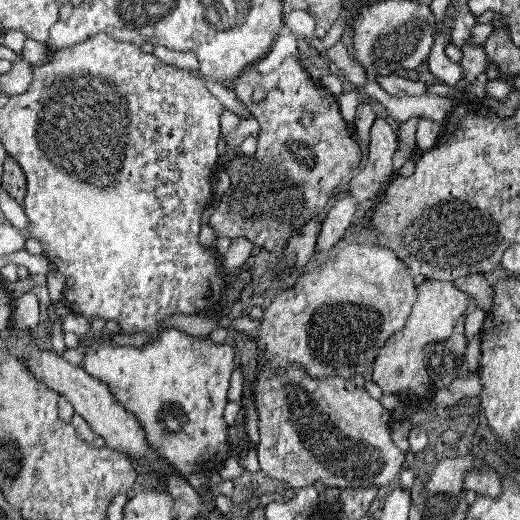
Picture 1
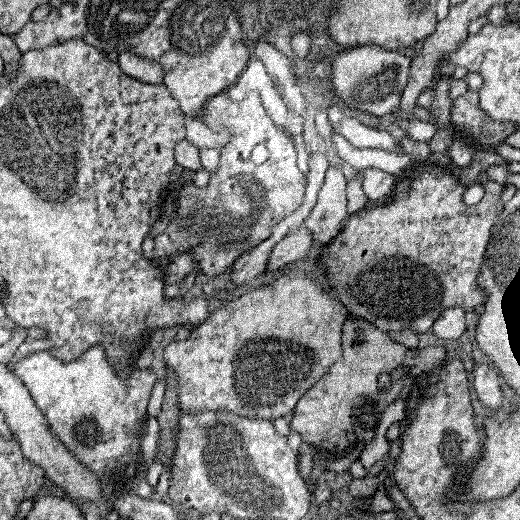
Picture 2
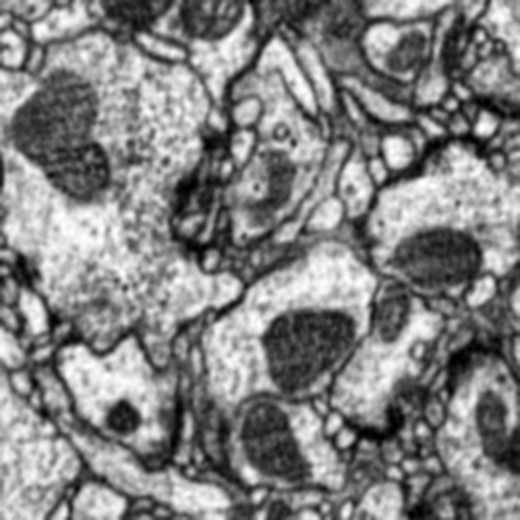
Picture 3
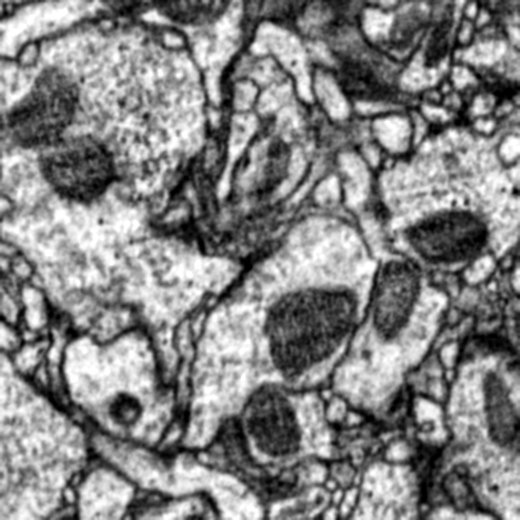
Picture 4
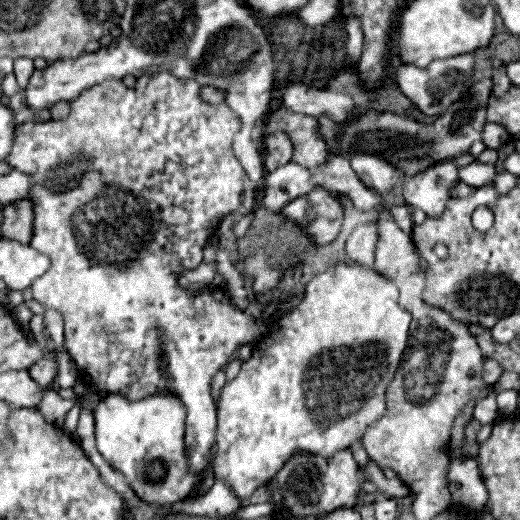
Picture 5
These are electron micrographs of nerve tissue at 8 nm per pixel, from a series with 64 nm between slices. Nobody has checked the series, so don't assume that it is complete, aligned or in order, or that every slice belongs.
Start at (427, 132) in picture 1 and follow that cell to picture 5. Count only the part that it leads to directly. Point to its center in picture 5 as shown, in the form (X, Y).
(432, 192)

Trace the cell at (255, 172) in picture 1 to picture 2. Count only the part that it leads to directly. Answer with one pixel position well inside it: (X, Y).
(237, 210)

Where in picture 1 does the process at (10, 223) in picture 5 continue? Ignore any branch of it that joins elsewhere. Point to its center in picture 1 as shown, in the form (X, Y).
(13, 179)

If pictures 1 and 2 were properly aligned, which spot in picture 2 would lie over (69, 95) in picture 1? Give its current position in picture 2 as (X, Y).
(31, 95)

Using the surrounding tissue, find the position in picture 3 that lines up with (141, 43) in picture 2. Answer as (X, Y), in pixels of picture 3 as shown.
(160, 25)

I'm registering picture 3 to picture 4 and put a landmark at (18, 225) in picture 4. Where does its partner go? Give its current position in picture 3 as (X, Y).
(20, 235)

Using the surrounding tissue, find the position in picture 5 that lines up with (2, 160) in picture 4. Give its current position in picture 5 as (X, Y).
(33, 215)

